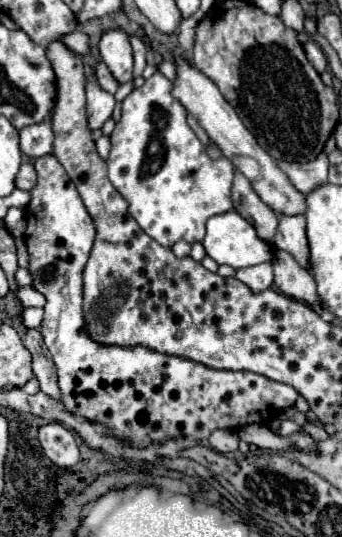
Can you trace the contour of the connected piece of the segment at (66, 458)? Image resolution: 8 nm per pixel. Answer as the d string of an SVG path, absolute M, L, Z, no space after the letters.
M49 423L39 429L39 445L57 467L73 467L79 461L73 433L59 423Z

